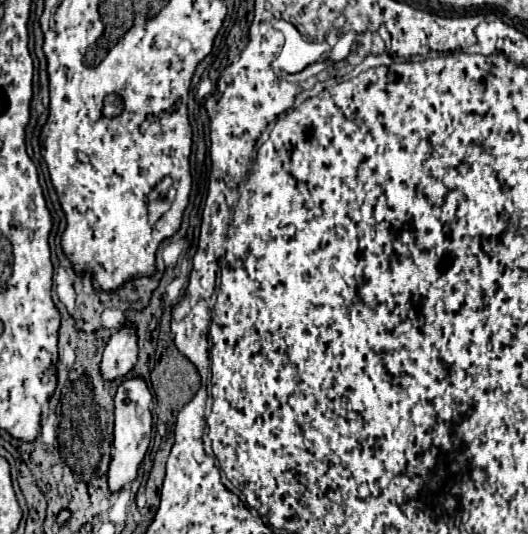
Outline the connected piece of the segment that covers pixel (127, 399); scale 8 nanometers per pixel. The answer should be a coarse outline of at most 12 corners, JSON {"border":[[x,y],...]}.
{"border":[[141,376],[115,394],[109,490],[137,478],[151,440],[151,392]]}

